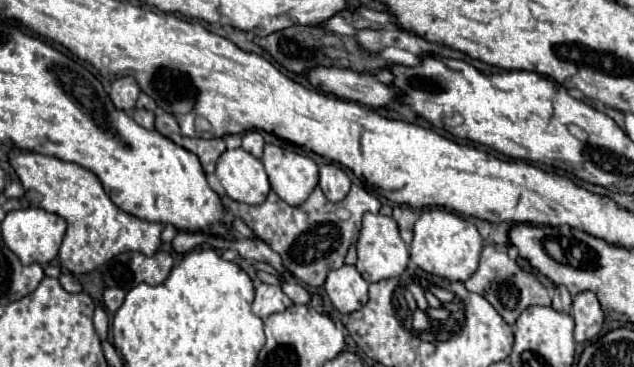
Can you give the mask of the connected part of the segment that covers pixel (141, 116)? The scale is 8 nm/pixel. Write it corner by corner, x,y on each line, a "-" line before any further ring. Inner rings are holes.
133,110
133,116
131,116
139,126
147,128
147,130
153,130
153,120
155,120
155,112
149,112
149,110

